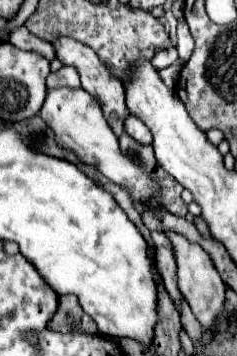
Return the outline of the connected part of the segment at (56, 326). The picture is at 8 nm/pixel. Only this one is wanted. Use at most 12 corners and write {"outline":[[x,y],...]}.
{"outline":[[59,296],[49,322],[59,332],[99,332],[77,296]]}

